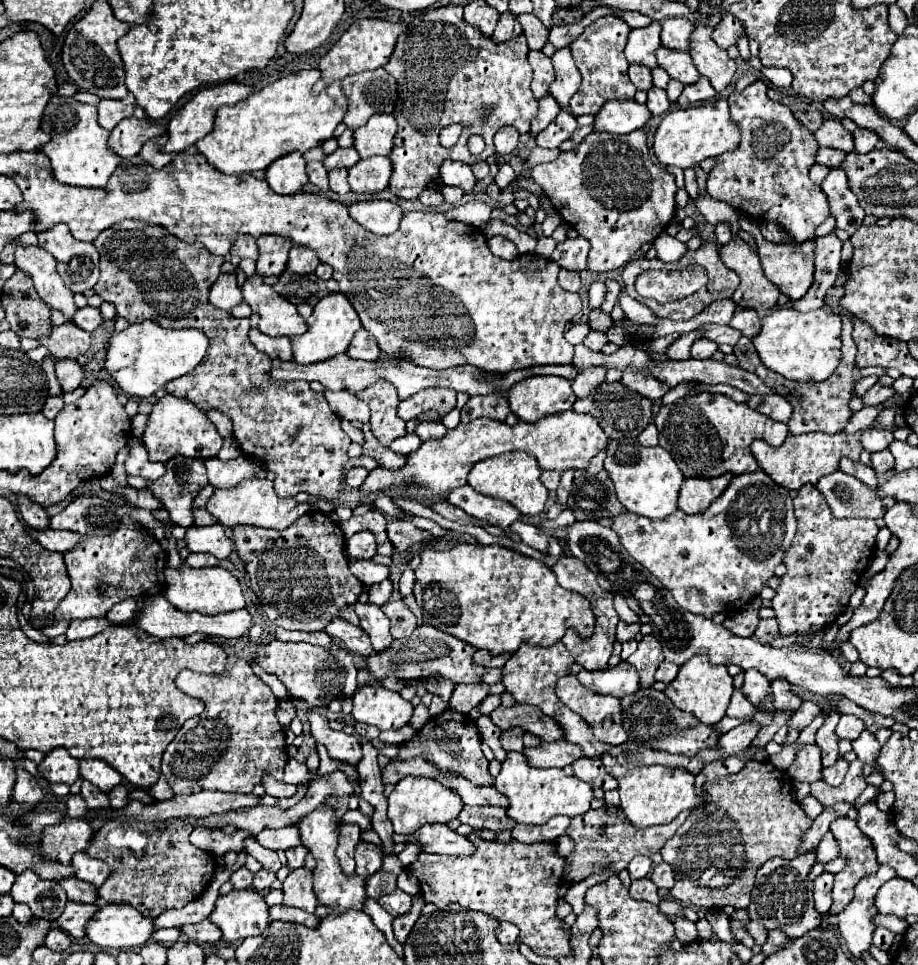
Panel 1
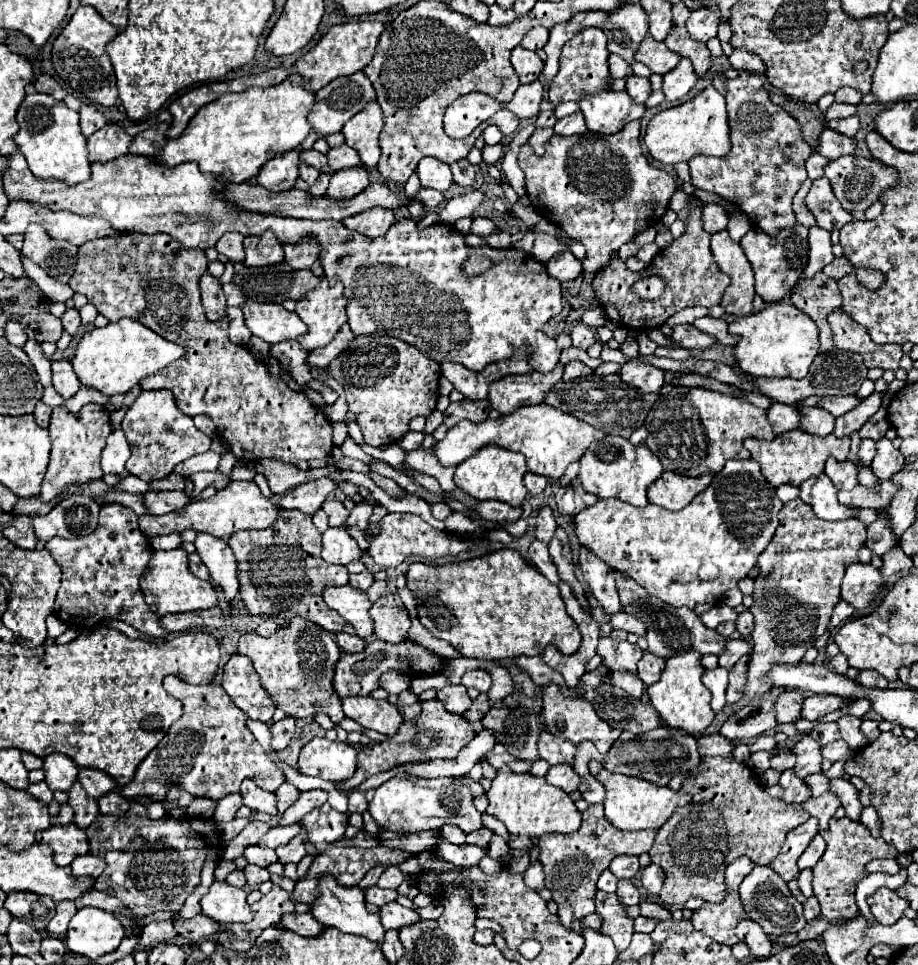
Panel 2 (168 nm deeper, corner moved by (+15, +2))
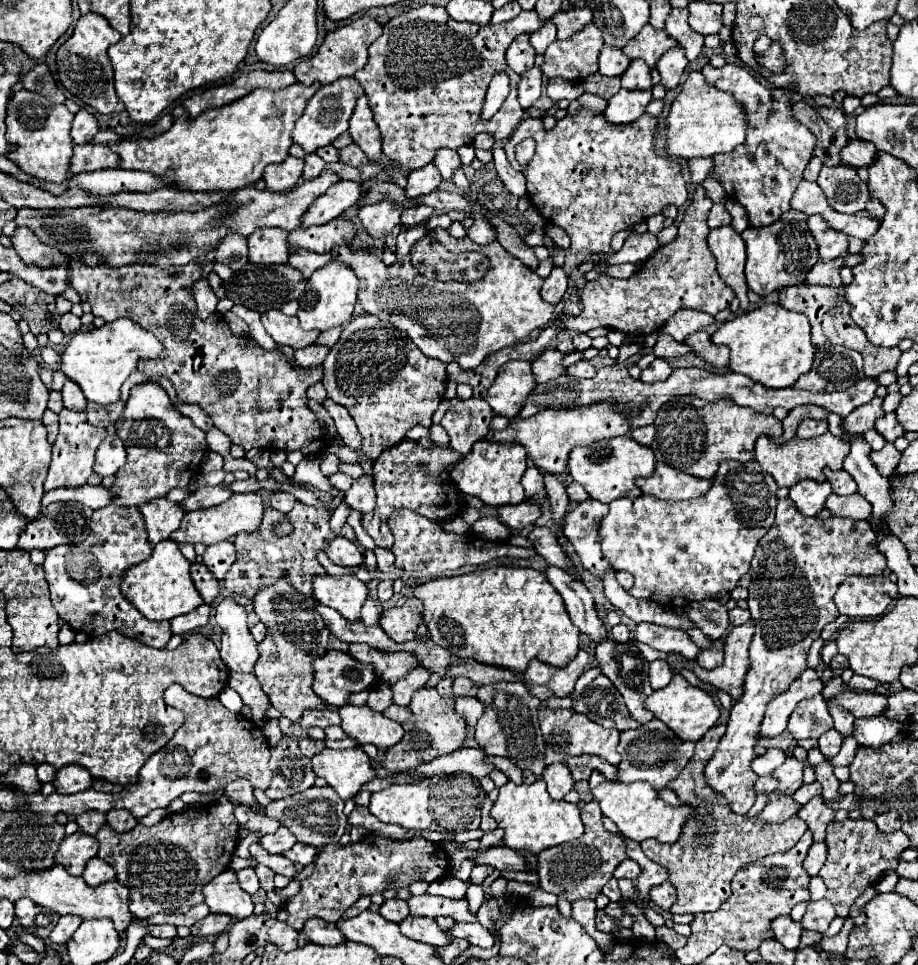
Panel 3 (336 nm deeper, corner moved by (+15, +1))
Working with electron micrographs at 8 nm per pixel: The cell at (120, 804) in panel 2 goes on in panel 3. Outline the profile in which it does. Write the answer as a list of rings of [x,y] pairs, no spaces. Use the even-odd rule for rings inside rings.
[[[112,809],[106,813],[108,817],[108,825],[116,831],[116,833],[126,833],[130,831],[134,825],[138,825],[138,821],[132,817],[132,813],[124,811],[124,809]]]

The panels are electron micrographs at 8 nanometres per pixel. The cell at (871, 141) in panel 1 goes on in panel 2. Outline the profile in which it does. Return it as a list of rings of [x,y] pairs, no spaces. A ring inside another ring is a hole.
[[[854,114],[854,116],[850,116],[850,118],[832,120],[832,122],[828,122],[828,128],[836,130],[836,132],[840,132],[840,134],[846,134],[846,136],[850,136],[850,138],[854,138],[856,132],[858,132],[858,116]]]

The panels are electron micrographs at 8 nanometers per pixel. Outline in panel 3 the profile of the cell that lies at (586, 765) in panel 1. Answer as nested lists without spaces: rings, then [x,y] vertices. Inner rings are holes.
[[[552,763],[542,771],[542,779],[548,785],[548,793],[554,801],[560,801],[572,787],[572,775],[568,773],[568,767],[564,763]]]

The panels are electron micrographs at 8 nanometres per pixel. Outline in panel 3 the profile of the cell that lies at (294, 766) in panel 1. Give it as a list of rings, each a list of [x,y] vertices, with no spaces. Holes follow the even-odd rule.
[[[362,747],[352,749],[324,749],[320,755],[312,759],[314,773],[324,777],[328,785],[340,795],[340,799],[352,799],[362,785],[376,777],[376,771],[370,763],[370,757]]]

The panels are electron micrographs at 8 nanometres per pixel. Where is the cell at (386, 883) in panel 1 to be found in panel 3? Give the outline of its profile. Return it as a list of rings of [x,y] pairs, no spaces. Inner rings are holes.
[[[388,899],[388,901],[384,901],[382,907],[380,907],[380,913],[382,913],[382,917],[386,917],[392,923],[400,923],[400,921],[404,921],[410,915],[408,913],[408,905],[402,899]]]

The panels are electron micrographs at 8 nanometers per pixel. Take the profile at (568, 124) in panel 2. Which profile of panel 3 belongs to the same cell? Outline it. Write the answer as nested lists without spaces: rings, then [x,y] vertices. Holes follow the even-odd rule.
[[[584,93],[580,95],[576,101],[570,103],[568,111],[576,111],[576,109],[590,109],[590,111],[596,111],[596,113],[604,113],[608,101],[598,97],[598,95],[592,95],[592,93]]]

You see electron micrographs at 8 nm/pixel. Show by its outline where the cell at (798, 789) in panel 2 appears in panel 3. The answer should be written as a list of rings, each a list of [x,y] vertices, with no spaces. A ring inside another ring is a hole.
[[[770,793],[768,803],[756,817],[766,825],[774,825],[774,823],[784,823],[786,819],[796,815],[798,809],[800,805],[796,805],[792,797],[776,797],[776,793]]]

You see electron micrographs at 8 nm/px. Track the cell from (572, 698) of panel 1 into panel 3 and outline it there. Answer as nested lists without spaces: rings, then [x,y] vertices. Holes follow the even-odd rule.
[[[542,705],[538,709],[538,719],[540,719],[540,729],[544,735],[544,745],[546,745],[546,765],[552,765],[556,761],[568,761],[568,757],[578,757],[578,755],[598,755],[606,759],[610,765],[620,763],[620,753],[616,751],[618,745],[618,731],[616,729],[604,729],[602,725],[592,723],[586,715],[578,715],[572,709],[548,709]]]

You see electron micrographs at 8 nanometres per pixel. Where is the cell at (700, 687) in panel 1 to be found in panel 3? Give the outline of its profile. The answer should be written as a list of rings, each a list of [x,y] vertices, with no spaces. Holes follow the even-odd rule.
[[[674,675],[668,687],[654,691],[646,701],[646,709],[656,719],[666,723],[682,741],[700,741],[706,735],[706,731],[716,725],[720,717],[720,709],[716,707],[712,695],[698,687],[692,687],[682,675]]]

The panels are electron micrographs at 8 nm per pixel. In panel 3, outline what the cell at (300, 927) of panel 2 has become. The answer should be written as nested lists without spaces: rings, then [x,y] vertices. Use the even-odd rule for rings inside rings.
[[[308,921],[308,925],[304,927],[302,939],[310,939],[318,945],[342,945],[348,939],[338,931],[336,925],[326,923],[326,921]]]

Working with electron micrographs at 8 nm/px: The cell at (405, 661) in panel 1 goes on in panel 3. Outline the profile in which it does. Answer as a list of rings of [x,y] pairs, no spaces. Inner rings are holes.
[[[326,651],[326,655],[312,661],[314,693],[332,707],[342,707],[352,693],[370,689],[376,675],[370,665],[352,659],[342,651]]]

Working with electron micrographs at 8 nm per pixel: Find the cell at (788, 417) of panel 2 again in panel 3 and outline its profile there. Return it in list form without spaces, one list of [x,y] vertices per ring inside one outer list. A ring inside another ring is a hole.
[[[806,419],[800,427],[798,427],[798,433],[796,437],[800,439],[812,439],[812,437],[818,437],[818,435],[824,435],[828,431],[828,421],[826,419]]]

